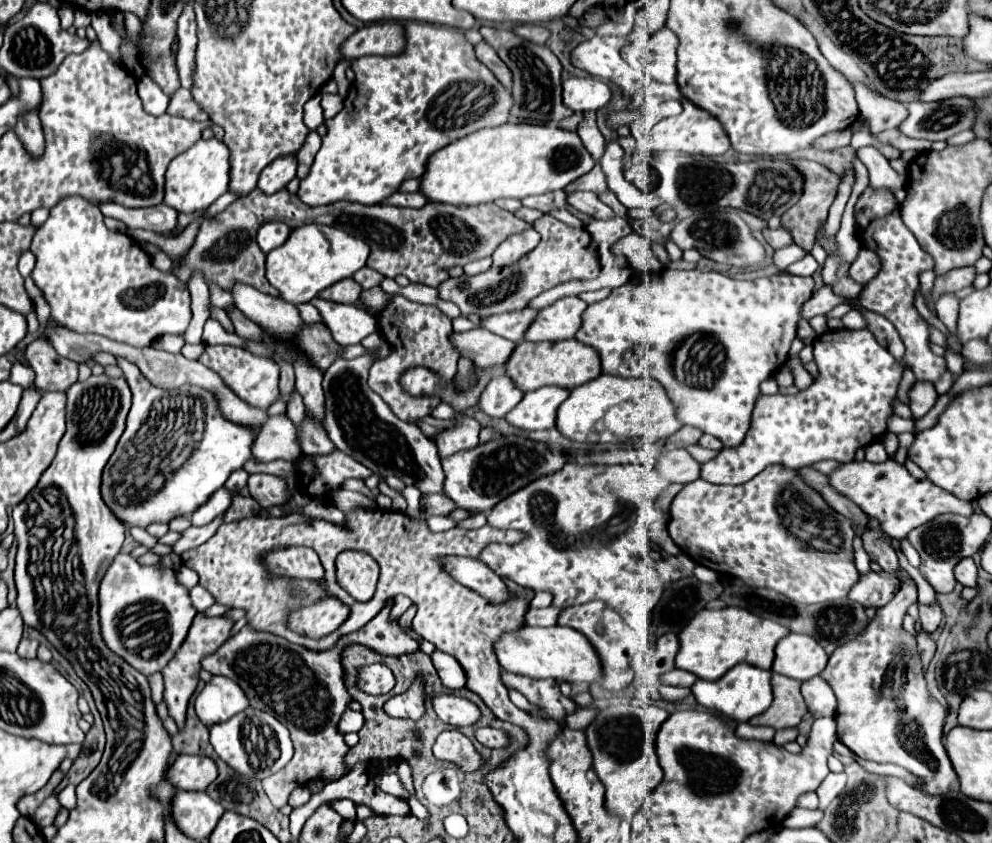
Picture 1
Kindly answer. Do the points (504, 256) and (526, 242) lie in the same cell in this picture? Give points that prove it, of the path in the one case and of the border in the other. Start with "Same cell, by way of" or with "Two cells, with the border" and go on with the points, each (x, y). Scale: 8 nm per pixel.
Same cell, by way of (514, 249)

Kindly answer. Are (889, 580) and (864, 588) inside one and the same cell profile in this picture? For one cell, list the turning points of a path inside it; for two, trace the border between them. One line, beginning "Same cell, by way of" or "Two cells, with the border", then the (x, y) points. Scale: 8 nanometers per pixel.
Same cell, by way of (877, 580)

